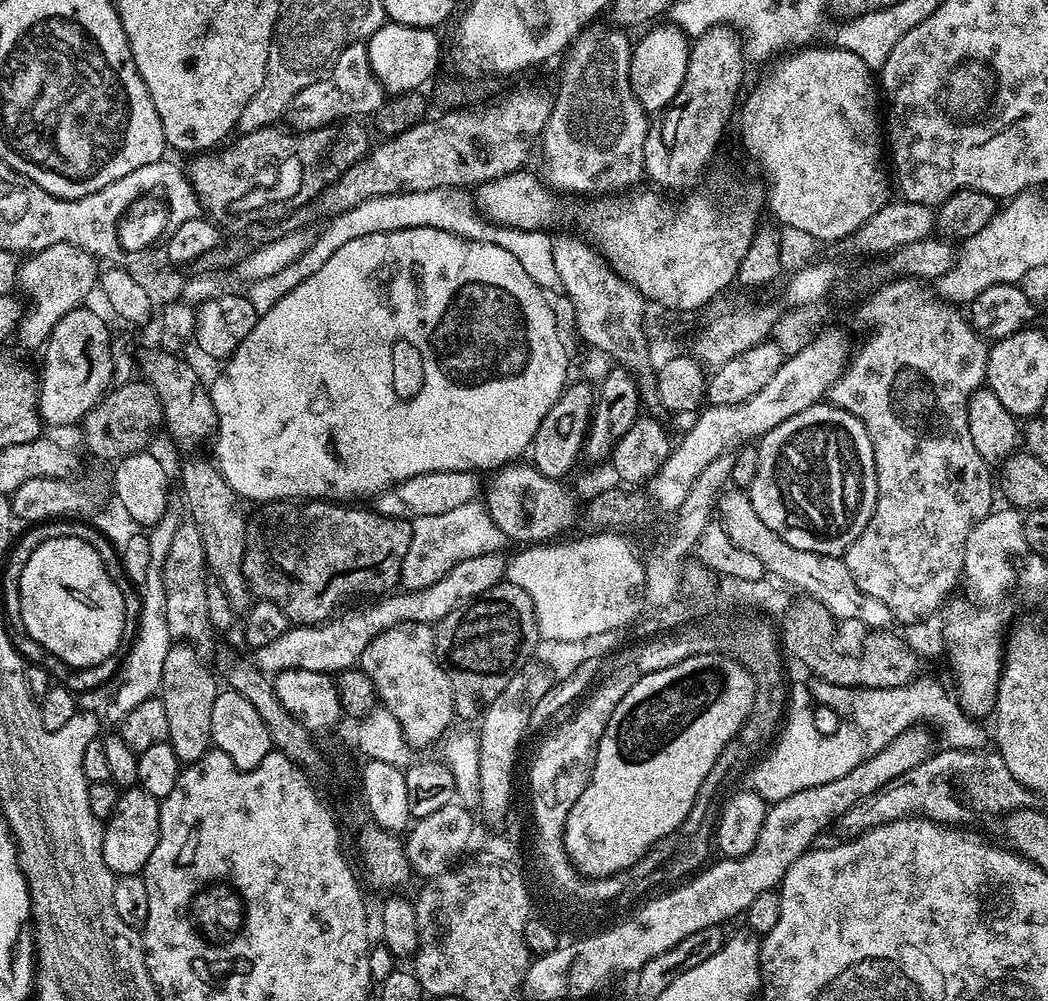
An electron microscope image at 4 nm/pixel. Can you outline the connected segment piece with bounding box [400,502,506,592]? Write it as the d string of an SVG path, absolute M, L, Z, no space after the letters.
M483 503L458 506L447 514L423 516L412 521L410 550L406 550L406 558L402 562L400 584L409 592L434 586L434 582L454 570L458 562L466 562L466 558L478 558L478 554L499 552L505 547L503 544L506 544L504 534Z

